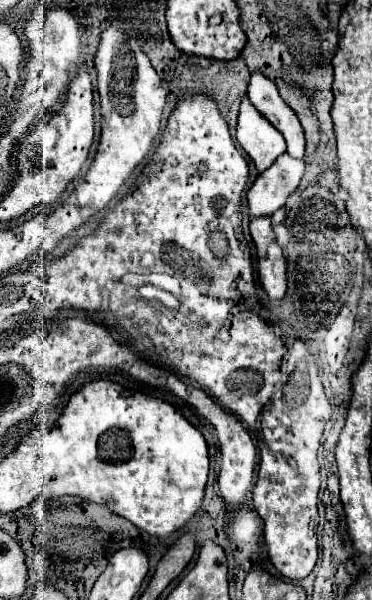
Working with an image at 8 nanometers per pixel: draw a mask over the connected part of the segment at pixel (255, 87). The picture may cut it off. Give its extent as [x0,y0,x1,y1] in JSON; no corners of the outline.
[247,73,305,159]

